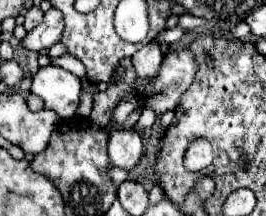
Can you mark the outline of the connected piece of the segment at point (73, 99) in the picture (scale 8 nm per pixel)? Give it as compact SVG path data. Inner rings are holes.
M45 66L39 68L33 80L33 94L41 96L45 102L45 108L59 114L59 118L67 120L75 116L75 110L79 106L81 96L81 80L61 68L61 66Z

